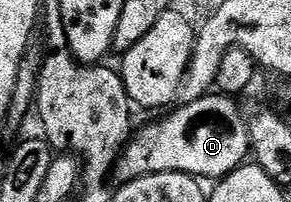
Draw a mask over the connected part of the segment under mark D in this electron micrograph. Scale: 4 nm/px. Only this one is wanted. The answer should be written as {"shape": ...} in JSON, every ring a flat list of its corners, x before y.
{"shape":[[209,92,198,100,183,103,181,110,173,109,173,114,157,126,137,129,116,162,115,181,123,184,162,172,190,174,197,180,219,180,233,174,245,165,252,148,246,114,236,107,236,102,235,97]]}

